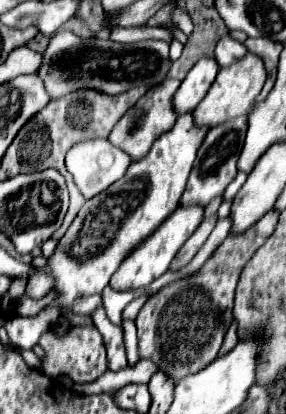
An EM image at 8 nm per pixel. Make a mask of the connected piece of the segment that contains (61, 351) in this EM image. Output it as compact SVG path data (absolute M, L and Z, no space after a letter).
M82 325L82 327L72 327L64 335L56 337L54 331L46 331L38 345L44 349L46 357L42 361L42 371L48 377L58 377L58 375L68 375L74 383L92 383L96 381L102 373L106 373L108 363L106 363L106 351L102 343L102 335L96 331L94 325Z

